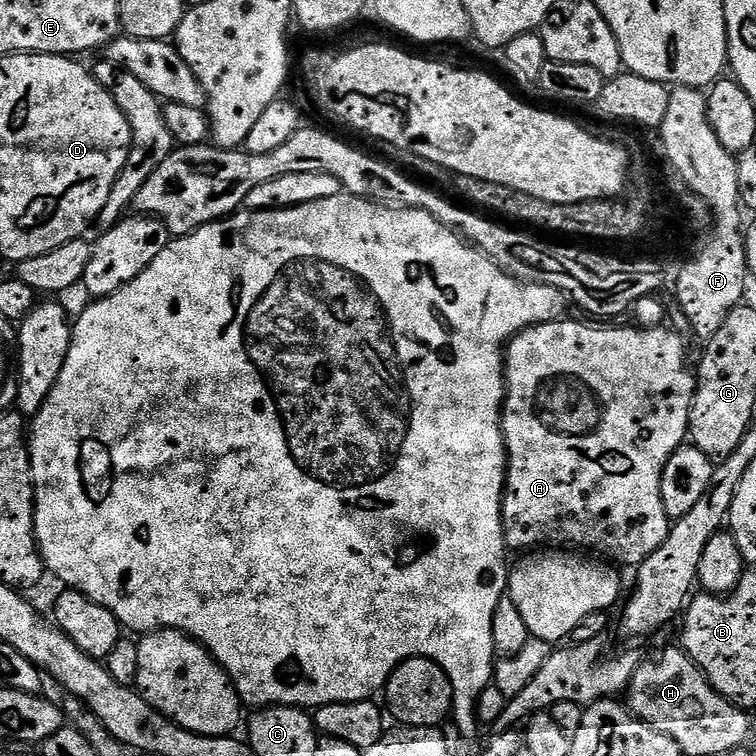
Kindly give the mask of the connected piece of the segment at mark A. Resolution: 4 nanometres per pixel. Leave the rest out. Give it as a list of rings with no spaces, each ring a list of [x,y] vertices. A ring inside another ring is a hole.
[[[561,318],[550,324],[533,324],[513,338],[506,348],[506,395],[500,417],[504,432],[504,449],[508,451],[508,475],[504,481],[504,543],[509,549],[524,550],[583,550],[608,562],[639,566],[662,542],[666,542],[670,521],[662,506],[662,470],[666,462],[685,443],[692,396],[696,392],[697,377],[688,369],[684,340],[668,326],[646,328],[591,328],[576,320]]]

